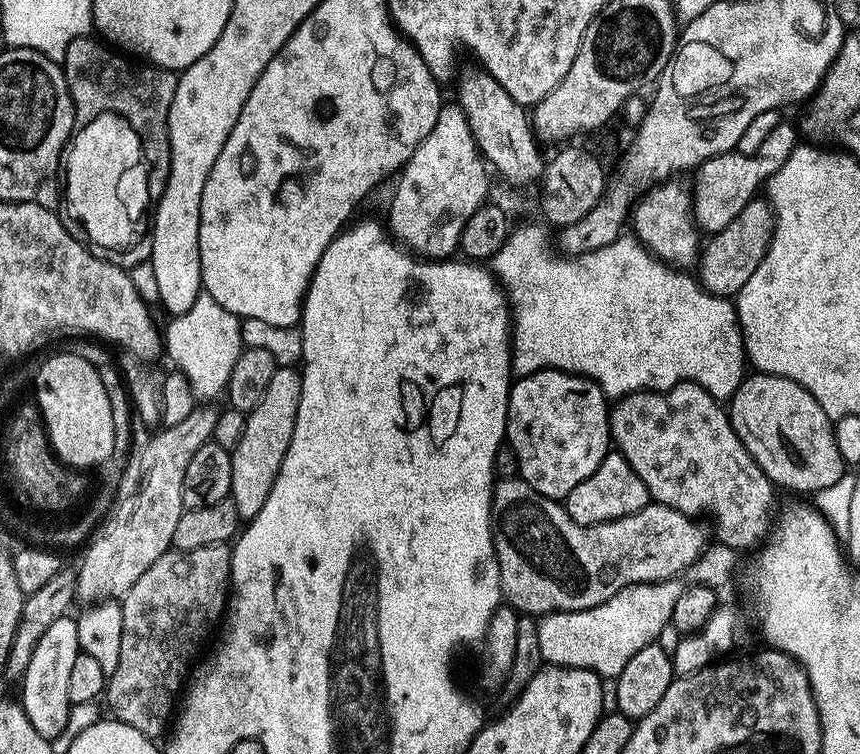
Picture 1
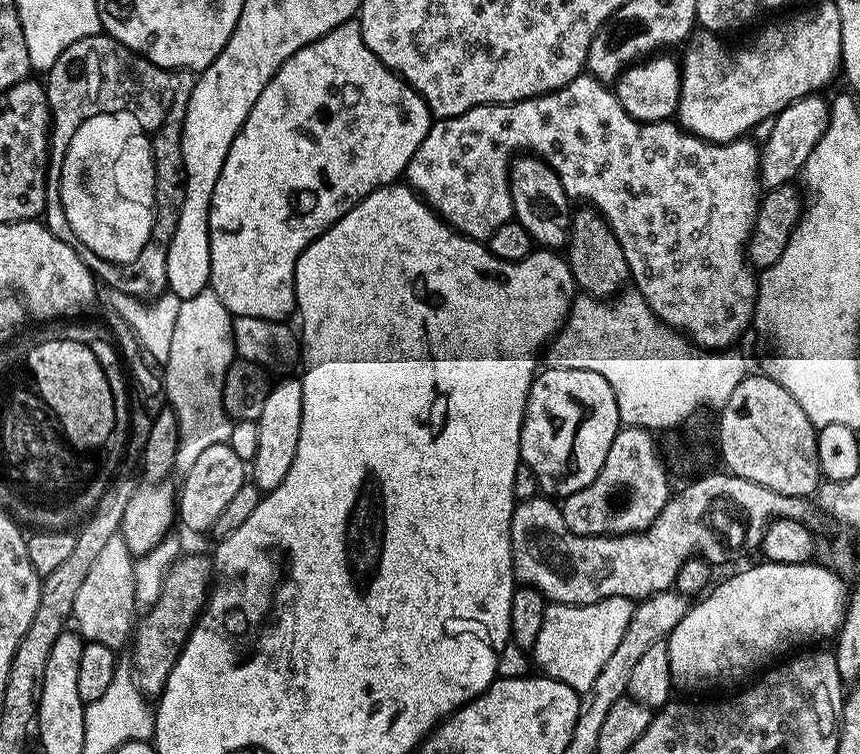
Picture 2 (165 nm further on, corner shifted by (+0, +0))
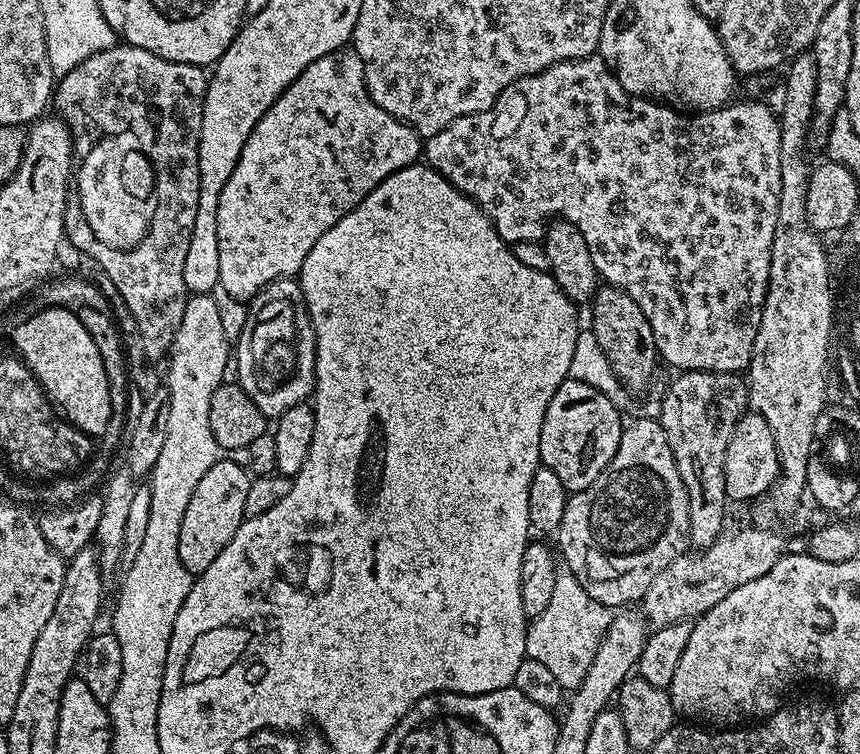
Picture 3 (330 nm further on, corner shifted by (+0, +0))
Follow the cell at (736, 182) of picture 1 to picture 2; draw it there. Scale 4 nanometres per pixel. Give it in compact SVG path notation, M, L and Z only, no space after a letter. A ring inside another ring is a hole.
M813 94L798 98L798 102L786 106L782 118L771 121L772 129L768 132L768 141L760 148L760 182L765 189L791 184L803 173L806 158L810 158L814 146L818 146L818 140L822 138L822 134L826 134L828 121L834 116L830 104L822 97L823 95Z

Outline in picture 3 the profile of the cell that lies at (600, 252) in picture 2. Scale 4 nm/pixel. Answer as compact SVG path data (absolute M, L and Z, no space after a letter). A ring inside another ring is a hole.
M600 286L592 296L591 308L590 331L594 338L598 338L598 346L602 346L602 354L606 354L614 374L629 393L642 391L651 382L658 365L654 330L650 330L650 322L646 314L642 314L642 306L638 306L638 302L634 302L634 298L620 288Z

